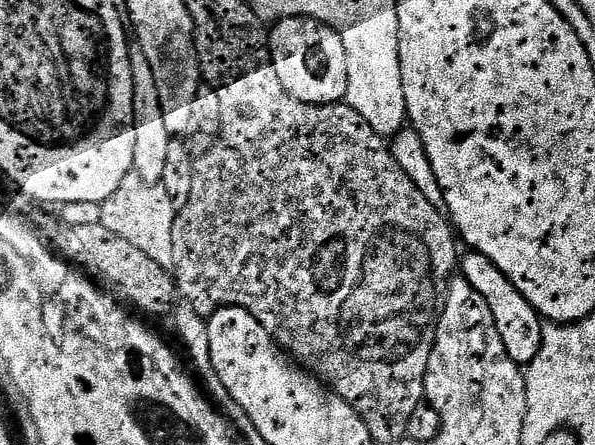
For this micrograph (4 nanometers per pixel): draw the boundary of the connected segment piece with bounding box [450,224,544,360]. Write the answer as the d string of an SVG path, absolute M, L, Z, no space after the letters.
M450 224L451 240L456 240L464 252L460 252L460 284L468 284L468 292L476 299L476 304L484 304L484 313L489 315L488 320L496 324L494 334L496 340L506 340L512 344L514 360L526 360L532 356L534 348L543 345L544 316L542 310L532 306L532 300L524 300L524 292L508 278L508 272L492 268L492 260L484 254L483 249L476 248L466 236L459 224Z

